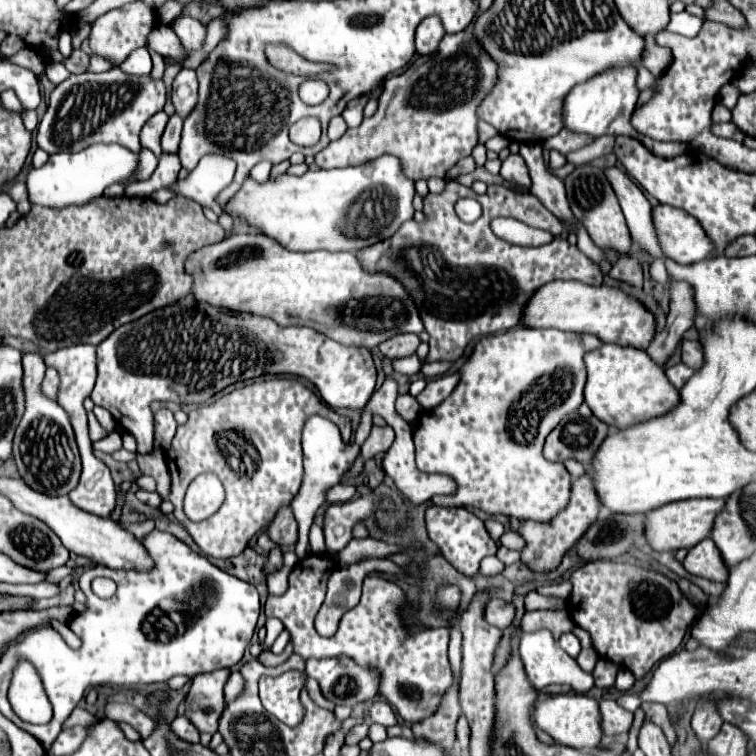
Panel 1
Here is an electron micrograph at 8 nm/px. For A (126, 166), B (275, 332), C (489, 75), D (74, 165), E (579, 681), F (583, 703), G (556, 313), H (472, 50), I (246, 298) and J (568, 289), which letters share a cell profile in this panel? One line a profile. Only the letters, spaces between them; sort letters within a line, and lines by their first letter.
A D
B
C H
E
F
G J
I

